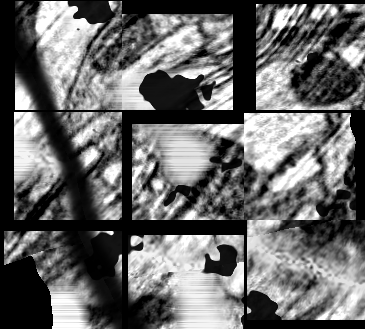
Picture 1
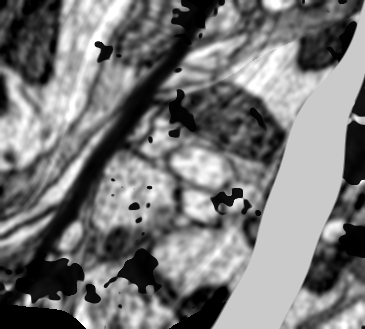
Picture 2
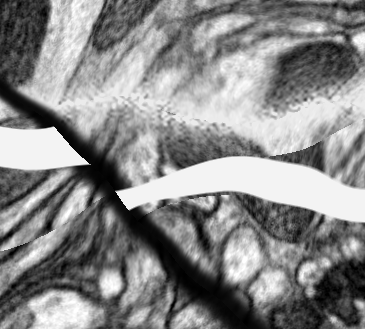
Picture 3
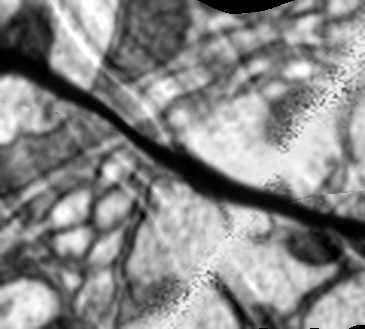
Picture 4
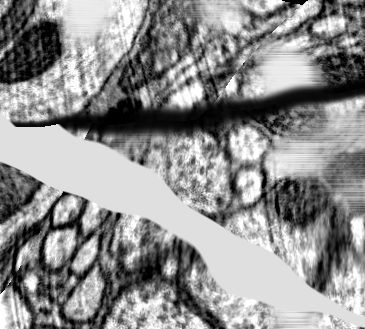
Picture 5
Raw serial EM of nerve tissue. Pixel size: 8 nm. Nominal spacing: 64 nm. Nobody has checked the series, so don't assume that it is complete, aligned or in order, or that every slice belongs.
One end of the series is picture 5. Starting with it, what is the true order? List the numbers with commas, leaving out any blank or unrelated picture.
5, 4, 3, 2, 1

